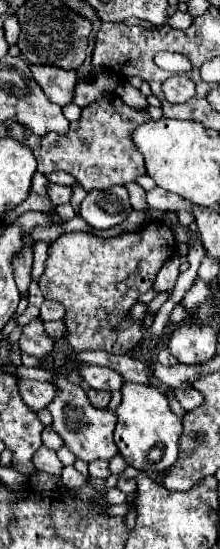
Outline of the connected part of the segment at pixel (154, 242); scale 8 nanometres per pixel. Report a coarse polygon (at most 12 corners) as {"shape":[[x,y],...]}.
{"shape":[[165,223],[63,233],[39,287],[75,351],[125,355],[175,251]]}

